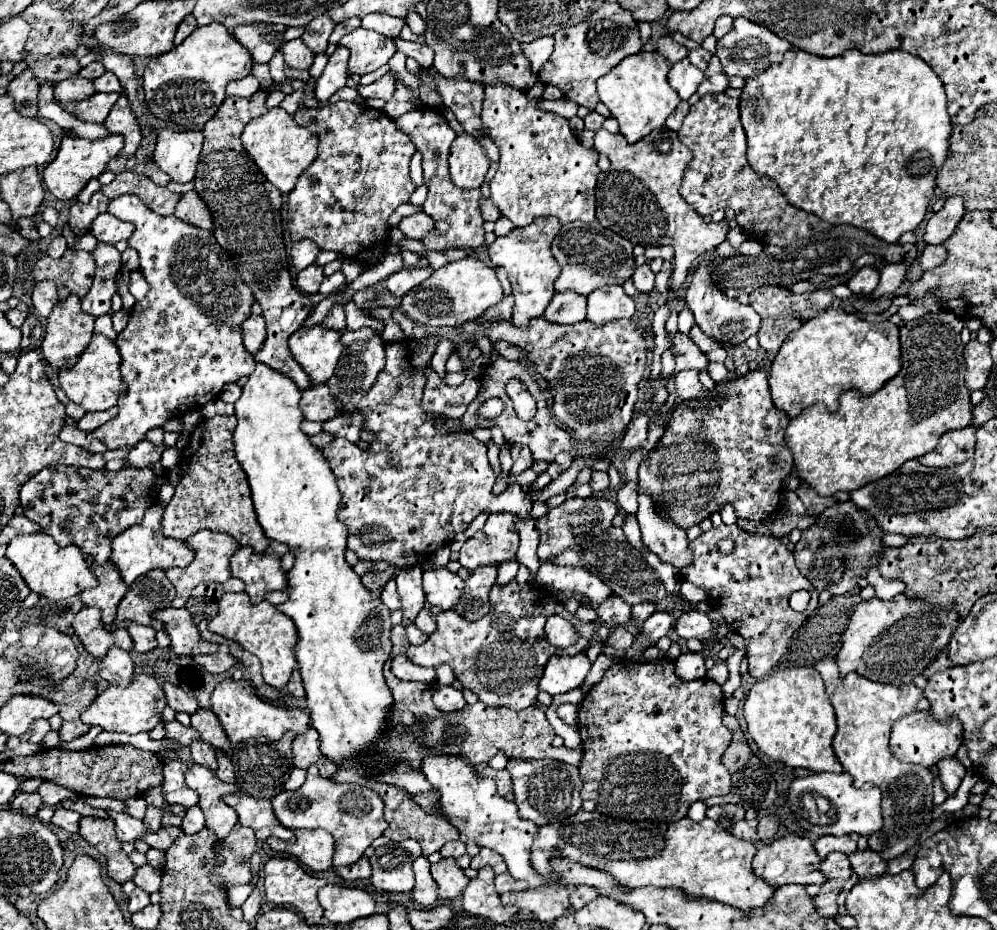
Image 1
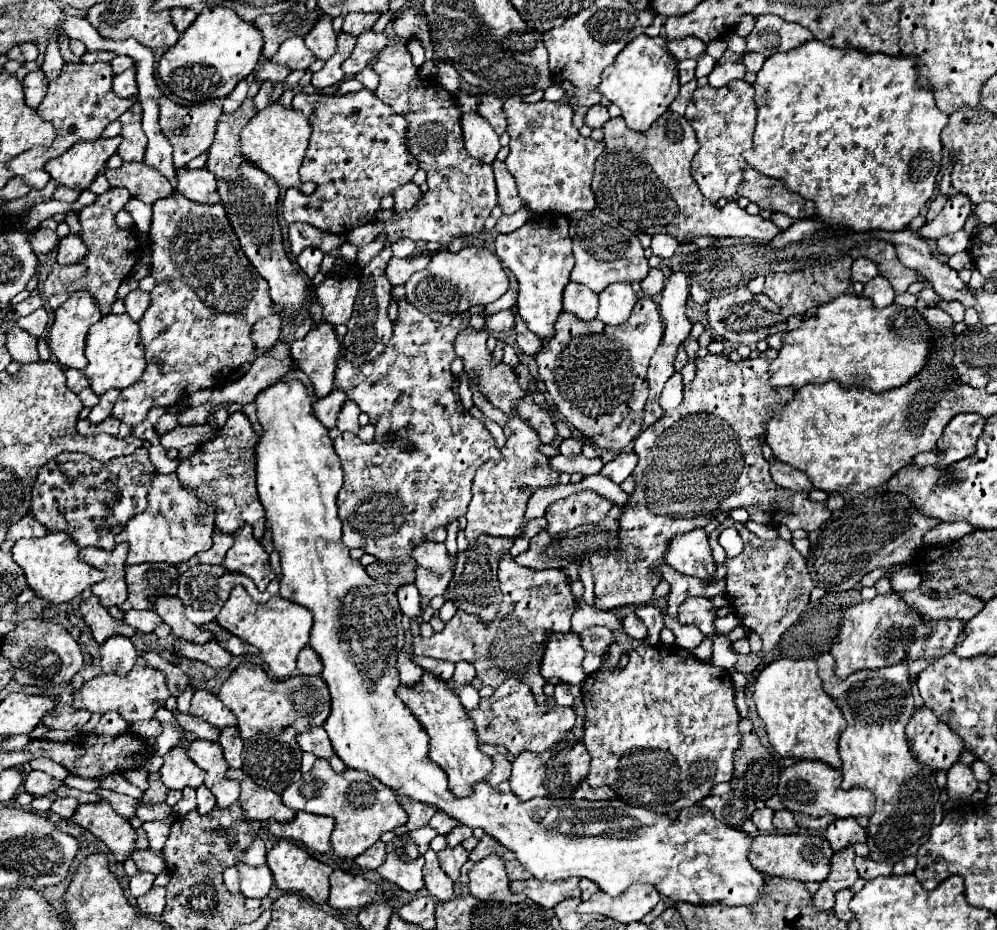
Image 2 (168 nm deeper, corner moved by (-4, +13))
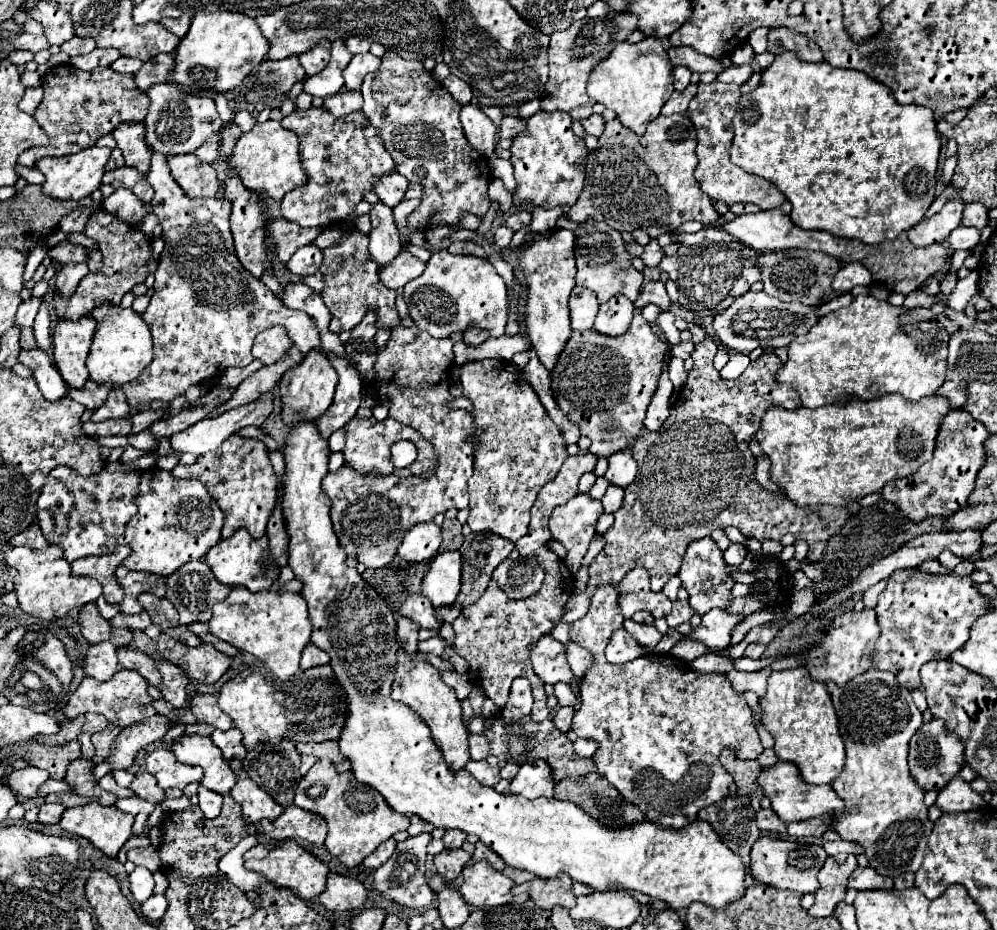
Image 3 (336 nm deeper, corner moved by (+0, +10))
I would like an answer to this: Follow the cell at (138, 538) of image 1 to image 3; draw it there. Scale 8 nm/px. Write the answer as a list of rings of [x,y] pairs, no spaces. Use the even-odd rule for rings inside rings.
[[[144,472],[136,494],[138,514],[126,524],[118,544],[128,544],[132,554],[124,560],[124,566],[134,572],[170,576],[190,560],[202,558],[220,540],[224,526],[224,514],[216,500],[198,480],[180,480],[172,472]]]

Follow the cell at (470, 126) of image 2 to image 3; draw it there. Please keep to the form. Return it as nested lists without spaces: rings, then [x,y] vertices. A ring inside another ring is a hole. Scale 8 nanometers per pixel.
[[[466,104],[462,106],[460,122],[462,122],[468,142],[472,142],[472,146],[484,156],[492,156],[494,134],[496,134],[496,126],[492,124],[492,120],[476,104]]]

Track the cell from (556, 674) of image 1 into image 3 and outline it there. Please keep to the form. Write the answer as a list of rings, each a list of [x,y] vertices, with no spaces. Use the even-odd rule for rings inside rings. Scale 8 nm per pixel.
[[[550,634],[540,638],[536,646],[530,650],[530,662],[534,666],[536,676],[544,684],[556,684],[556,682],[570,684],[574,678],[566,660],[564,644],[554,640]]]

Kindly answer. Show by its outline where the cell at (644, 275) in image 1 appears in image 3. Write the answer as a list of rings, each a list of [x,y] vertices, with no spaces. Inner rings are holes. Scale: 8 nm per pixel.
[[[658,280],[658,282],[648,282],[646,286],[644,286],[644,290],[640,292],[640,296],[638,296],[638,300],[634,302],[634,306],[638,306],[638,308],[642,308],[642,306],[646,306],[646,304],[656,304],[660,310],[670,310],[670,306],[672,306],[672,302],[670,302],[670,298],[668,298],[668,294],[666,294],[666,286]]]

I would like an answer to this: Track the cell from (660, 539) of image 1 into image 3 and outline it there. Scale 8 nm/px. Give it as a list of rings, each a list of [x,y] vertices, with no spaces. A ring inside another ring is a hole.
[[[710,536],[700,538],[700,540],[694,540],[688,546],[678,576],[682,580],[682,586],[688,590],[688,596],[690,596],[688,600],[690,600],[690,606],[694,608],[696,614],[704,616],[712,608],[726,610],[730,606],[734,580],[732,580],[732,576],[730,576],[730,572],[726,568],[726,562],[722,558],[722,550],[716,546],[716,542]]]

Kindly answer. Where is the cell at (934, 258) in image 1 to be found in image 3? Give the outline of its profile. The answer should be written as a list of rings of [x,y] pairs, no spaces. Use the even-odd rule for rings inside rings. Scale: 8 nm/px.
[[[958,226],[948,238],[948,244],[954,250],[972,250],[978,242],[980,242],[980,230],[964,228],[964,226]]]

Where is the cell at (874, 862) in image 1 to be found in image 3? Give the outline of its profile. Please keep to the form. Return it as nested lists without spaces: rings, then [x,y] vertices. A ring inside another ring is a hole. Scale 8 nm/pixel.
[[[856,868],[852,878],[848,880],[848,888],[854,888],[858,892],[862,890],[892,890],[894,882],[888,876],[880,876],[874,868]]]

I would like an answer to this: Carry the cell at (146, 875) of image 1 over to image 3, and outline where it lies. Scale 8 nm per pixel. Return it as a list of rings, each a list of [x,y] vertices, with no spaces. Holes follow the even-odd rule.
[[[146,846],[146,848],[132,848],[128,850],[128,860],[134,862],[136,866],[144,866],[150,872],[158,872],[162,862],[158,856],[158,850],[154,846]]]

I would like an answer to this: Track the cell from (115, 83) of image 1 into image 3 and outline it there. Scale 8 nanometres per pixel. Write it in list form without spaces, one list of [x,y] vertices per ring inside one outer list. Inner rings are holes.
[[[122,56],[122,58],[118,58],[110,68],[116,70],[116,72],[124,72],[124,74],[136,74],[136,70],[140,70],[142,64],[144,64],[142,60],[134,60],[134,58]]]

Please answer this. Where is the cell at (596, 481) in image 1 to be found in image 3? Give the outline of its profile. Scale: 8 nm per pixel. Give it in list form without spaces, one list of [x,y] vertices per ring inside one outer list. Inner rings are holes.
[[[622,450],[608,458],[608,472],[604,478],[614,486],[626,488],[628,484],[634,482],[636,472],[638,472],[638,462],[632,458],[630,450]]]

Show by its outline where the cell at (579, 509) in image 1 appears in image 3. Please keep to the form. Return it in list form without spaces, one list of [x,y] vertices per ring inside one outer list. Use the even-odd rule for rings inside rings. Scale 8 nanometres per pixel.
[[[576,494],[550,516],[550,532],[554,540],[566,546],[568,556],[564,562],[574,574],[580,570],[580,562],[596,532],[596,520],[602,512],[600,500],[594,500],[588,494]]]

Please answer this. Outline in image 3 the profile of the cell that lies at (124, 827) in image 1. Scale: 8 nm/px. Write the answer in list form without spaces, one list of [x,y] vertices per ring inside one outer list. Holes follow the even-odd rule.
[[[78,758],[78,760],[70,762],[64,782],[68,782],[68,786],[72,788],[74,794],[88,796],[102,806],[112,806],[112,802],[116,802],[116,796],[102,790],[100,784],[94,780],[94,762],[92,760]]]

